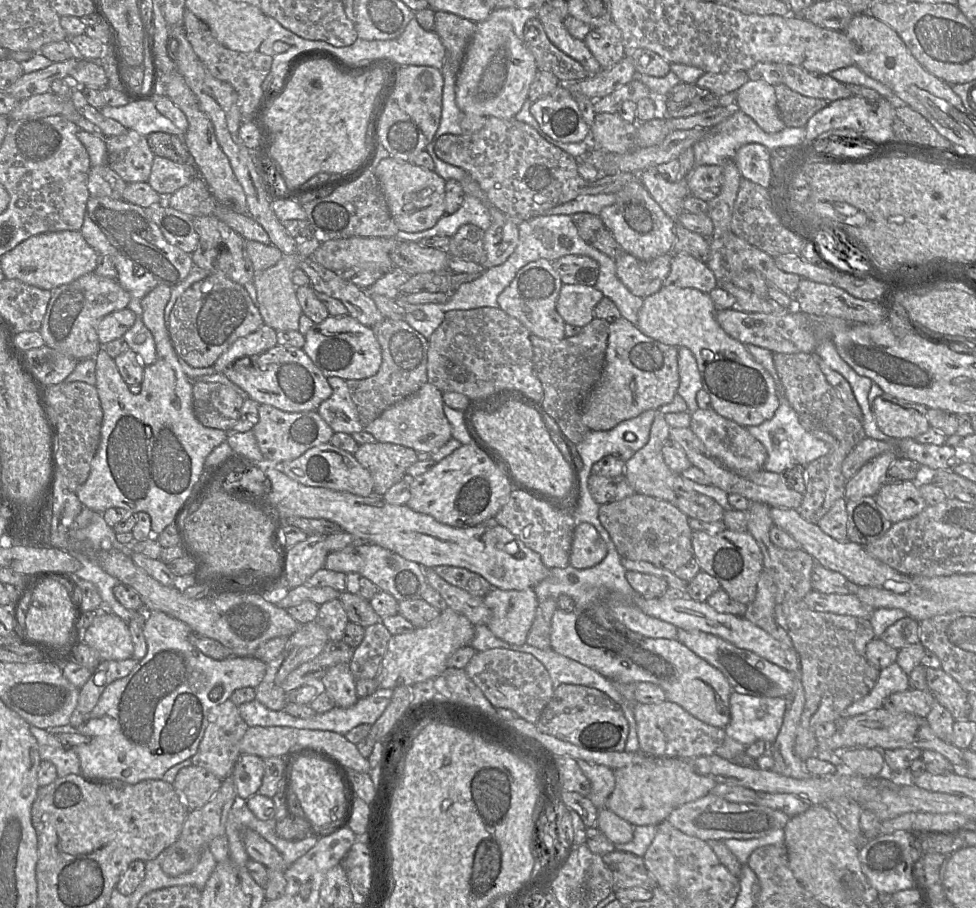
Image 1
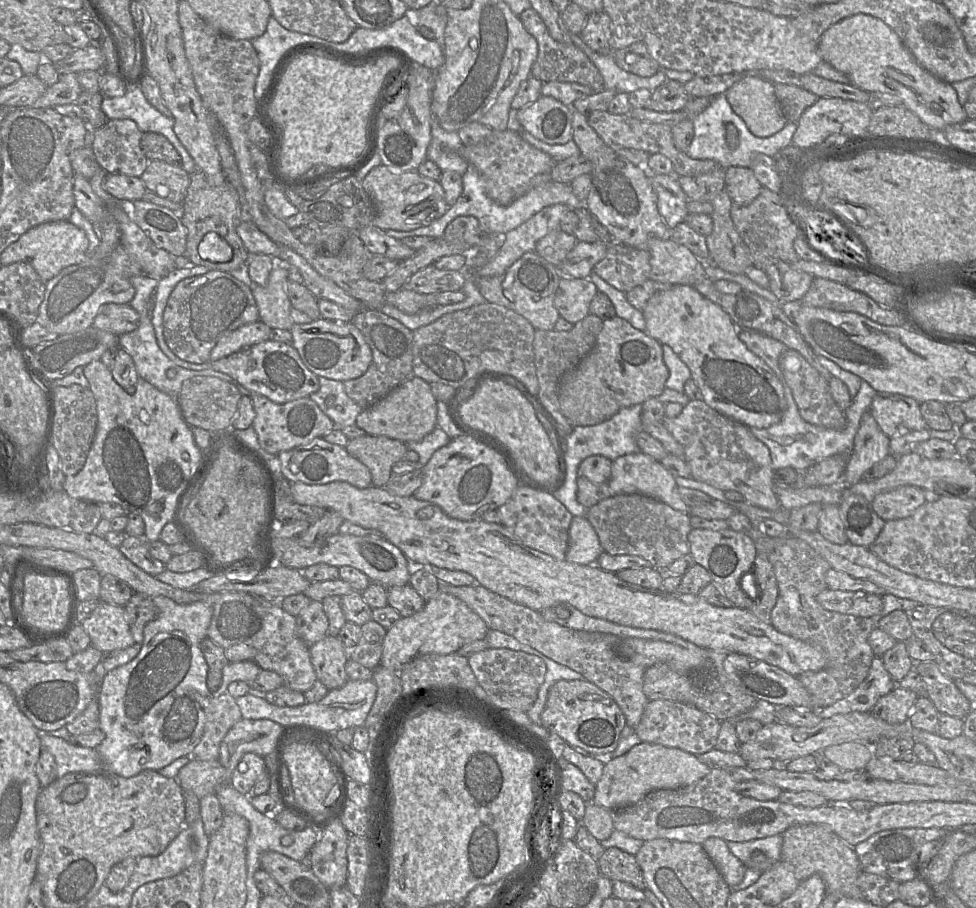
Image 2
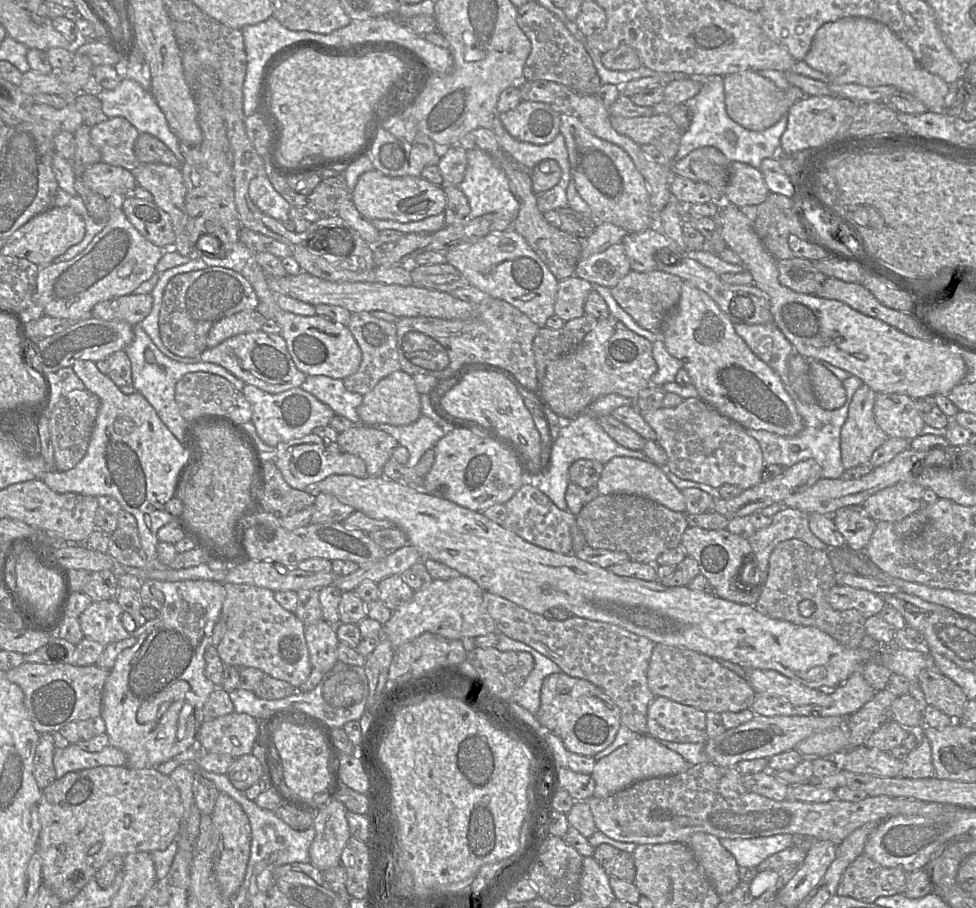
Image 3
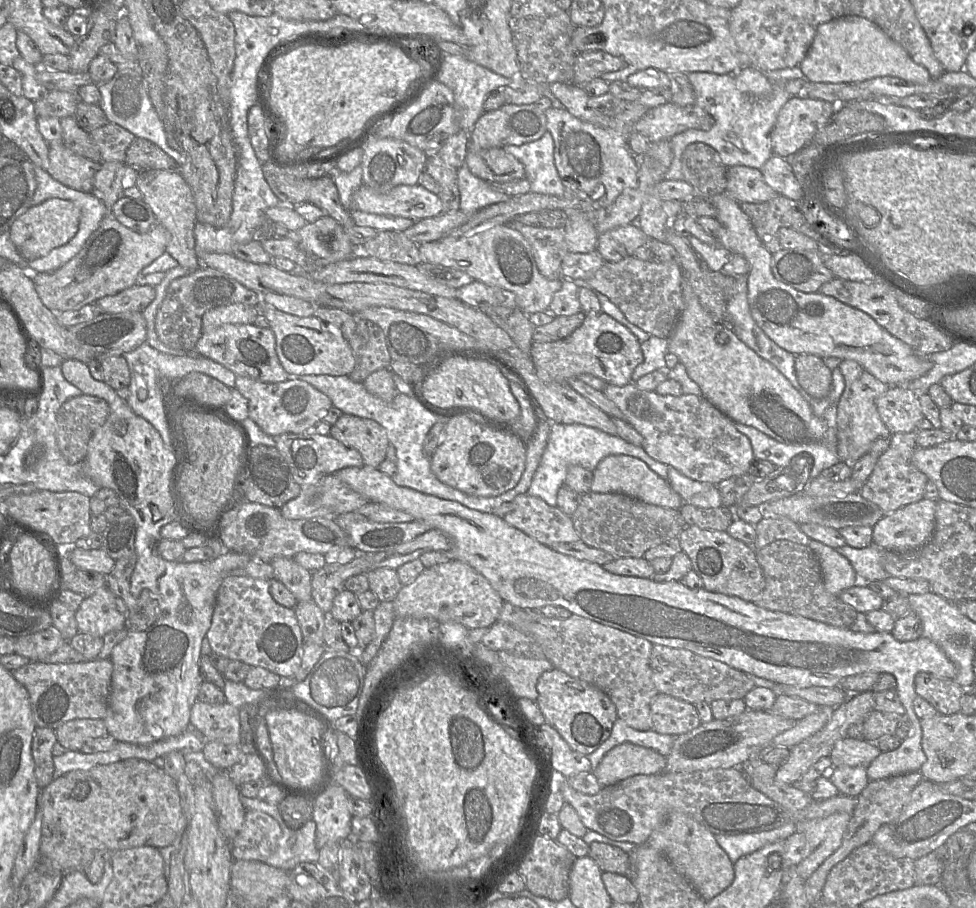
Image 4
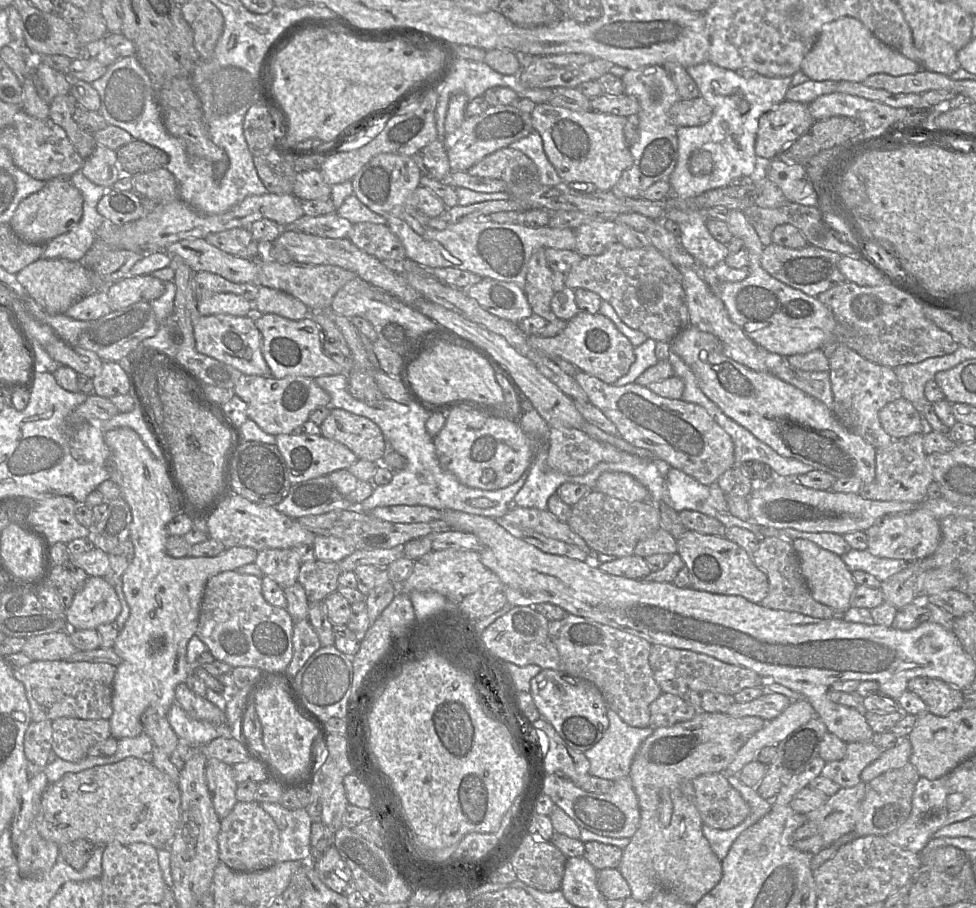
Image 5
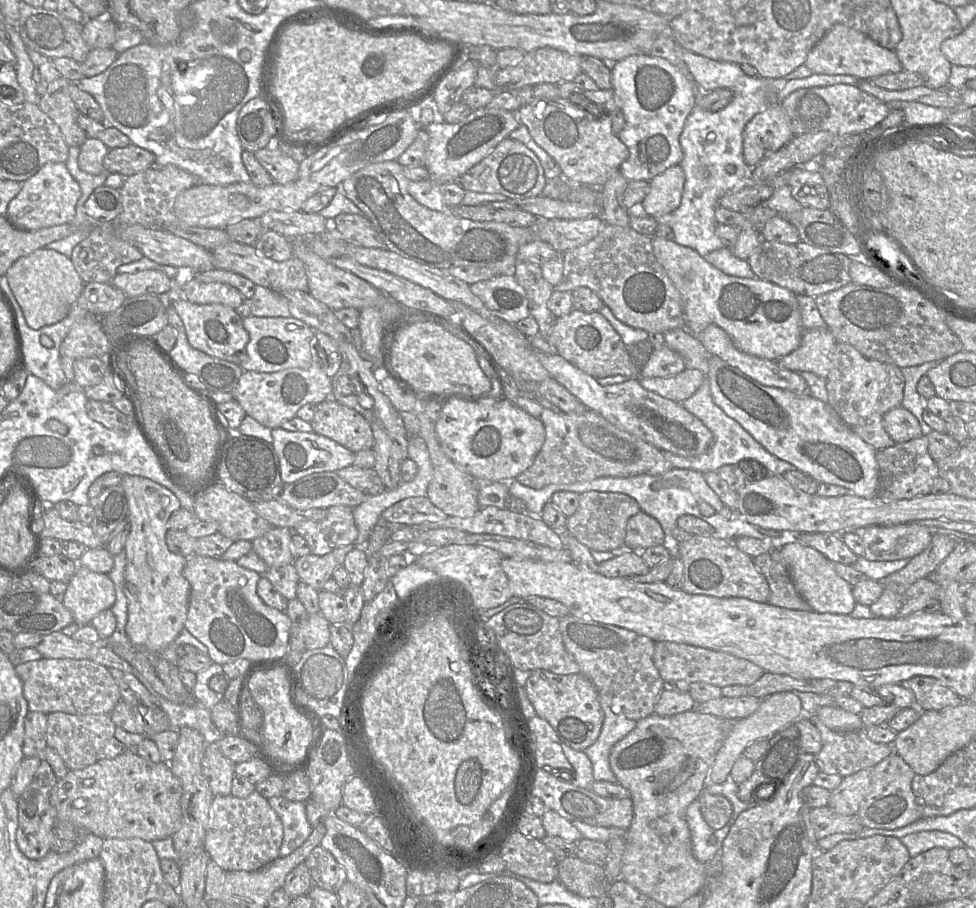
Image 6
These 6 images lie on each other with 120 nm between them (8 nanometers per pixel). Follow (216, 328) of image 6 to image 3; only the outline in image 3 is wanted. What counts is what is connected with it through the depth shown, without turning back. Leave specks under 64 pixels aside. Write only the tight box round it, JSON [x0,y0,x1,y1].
[200,330,307,394]

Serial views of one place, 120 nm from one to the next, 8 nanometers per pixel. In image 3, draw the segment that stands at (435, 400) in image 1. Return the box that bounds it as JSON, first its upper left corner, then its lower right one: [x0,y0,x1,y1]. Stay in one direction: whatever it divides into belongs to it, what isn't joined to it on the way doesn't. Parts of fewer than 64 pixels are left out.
[357,370,422,426]

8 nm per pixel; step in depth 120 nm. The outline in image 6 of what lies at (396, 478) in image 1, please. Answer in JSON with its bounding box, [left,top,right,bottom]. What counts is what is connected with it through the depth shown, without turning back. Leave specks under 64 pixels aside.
[310,398,374,453]

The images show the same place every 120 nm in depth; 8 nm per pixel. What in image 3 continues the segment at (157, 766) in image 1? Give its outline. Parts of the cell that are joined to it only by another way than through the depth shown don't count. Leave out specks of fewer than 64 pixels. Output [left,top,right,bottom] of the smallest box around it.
[101,580,225,769]

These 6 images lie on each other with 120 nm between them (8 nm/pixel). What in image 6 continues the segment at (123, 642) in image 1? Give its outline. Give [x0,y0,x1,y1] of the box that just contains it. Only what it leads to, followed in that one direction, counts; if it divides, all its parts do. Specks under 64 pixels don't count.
[63,566,116,624]

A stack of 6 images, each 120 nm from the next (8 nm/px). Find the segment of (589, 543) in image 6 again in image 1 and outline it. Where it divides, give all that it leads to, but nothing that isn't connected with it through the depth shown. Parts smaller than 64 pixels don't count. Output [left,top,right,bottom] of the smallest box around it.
[598,493,694,572]

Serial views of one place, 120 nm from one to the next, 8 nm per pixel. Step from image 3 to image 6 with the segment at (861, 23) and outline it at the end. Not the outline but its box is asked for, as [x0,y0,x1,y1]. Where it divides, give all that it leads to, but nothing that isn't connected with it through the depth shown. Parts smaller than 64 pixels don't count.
[804,23,903,80]

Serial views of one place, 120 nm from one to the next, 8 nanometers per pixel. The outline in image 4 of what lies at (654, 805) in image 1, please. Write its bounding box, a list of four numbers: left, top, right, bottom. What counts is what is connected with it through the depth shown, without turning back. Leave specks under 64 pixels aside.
[593,742,667,788]

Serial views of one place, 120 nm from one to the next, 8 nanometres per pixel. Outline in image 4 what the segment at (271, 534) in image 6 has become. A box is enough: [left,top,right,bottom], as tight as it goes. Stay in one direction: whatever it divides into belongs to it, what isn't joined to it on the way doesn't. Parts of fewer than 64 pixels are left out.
[270,558,312,603]

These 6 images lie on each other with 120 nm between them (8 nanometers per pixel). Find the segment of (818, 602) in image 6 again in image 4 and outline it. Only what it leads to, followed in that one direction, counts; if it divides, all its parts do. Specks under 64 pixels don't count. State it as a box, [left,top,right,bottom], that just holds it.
[808,540,860,596]

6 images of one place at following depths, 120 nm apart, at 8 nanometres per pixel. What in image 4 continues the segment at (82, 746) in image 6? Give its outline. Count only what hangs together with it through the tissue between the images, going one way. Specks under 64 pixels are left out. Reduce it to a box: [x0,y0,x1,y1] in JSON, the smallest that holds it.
[54,718,108,751]

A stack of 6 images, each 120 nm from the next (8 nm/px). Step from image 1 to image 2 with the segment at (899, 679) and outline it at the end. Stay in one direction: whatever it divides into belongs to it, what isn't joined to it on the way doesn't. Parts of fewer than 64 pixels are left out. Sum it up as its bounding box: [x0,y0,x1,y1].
[817,657,897,719]

